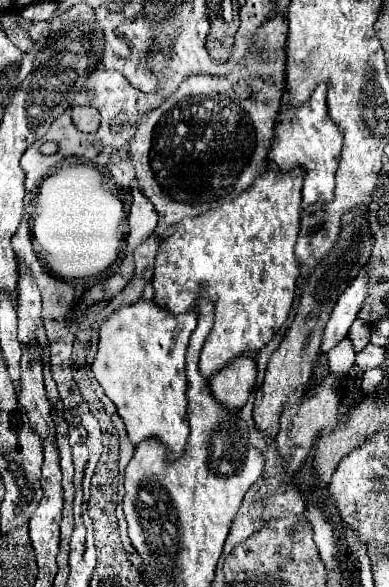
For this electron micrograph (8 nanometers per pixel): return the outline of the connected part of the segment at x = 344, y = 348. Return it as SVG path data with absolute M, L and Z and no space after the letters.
M342 339L328 351L328 365L336 373L348 373L354 365L354 347L350 339Z

